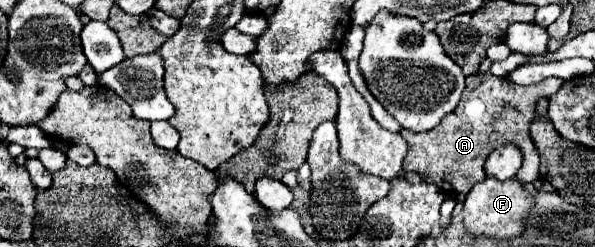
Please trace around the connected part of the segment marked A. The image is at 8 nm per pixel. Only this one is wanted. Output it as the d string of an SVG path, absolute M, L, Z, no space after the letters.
M489 72L469 76L457 110L447 114L437 128L417 134L411 130L401 132L409 144L403 170L417 172L425 182L441 178L443 182L433 184L441 186L447 194L469 194L475 184L485 180L483 164L487 156L503 144L515 144L523 152L523 166L518 170L517 178L523 184L535 182L539 178L539 154L529 136L529 122L535 116L537 100L543 96L549 98L561 88L561 84L563 80L559 78L547 78L545 82L533 86L519 86Z

